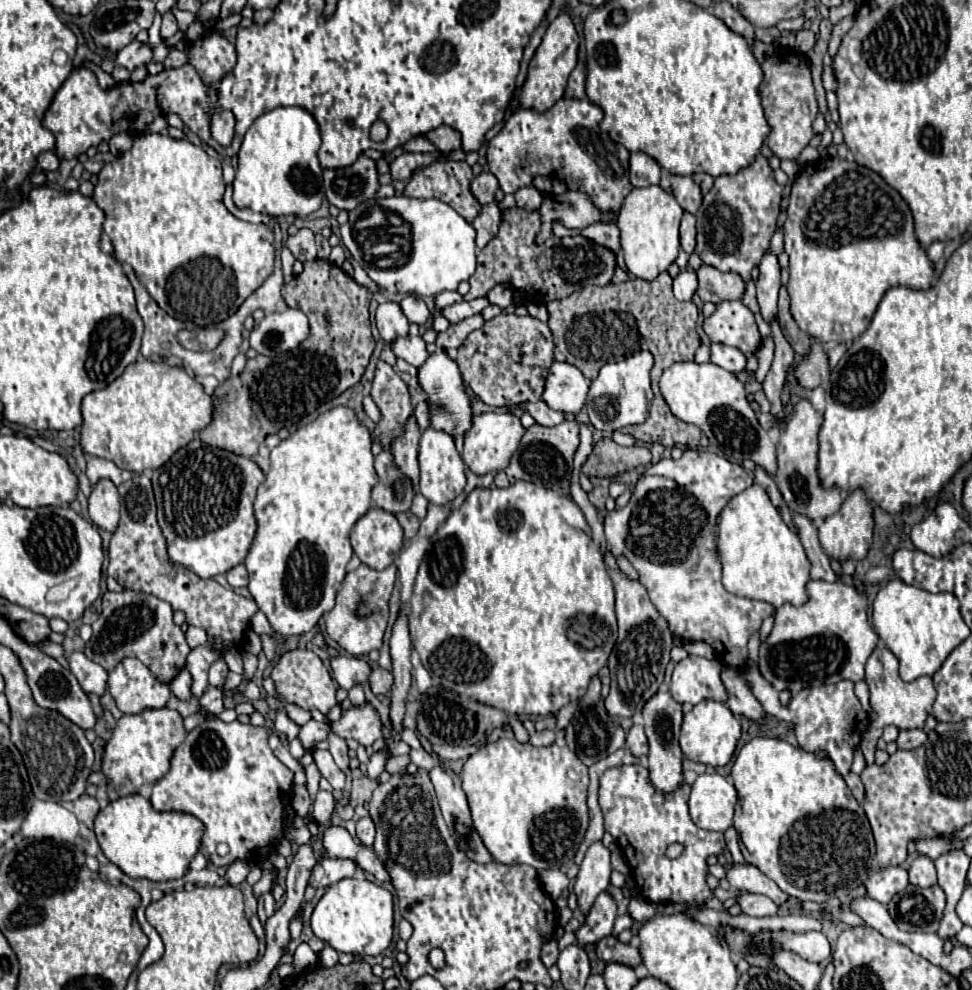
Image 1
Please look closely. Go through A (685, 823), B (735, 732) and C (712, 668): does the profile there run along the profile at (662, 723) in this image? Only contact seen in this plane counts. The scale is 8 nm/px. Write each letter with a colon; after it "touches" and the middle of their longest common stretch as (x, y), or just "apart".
A: touches (657, 789)
B: touches (679, 737)
C: touches (674, 699)

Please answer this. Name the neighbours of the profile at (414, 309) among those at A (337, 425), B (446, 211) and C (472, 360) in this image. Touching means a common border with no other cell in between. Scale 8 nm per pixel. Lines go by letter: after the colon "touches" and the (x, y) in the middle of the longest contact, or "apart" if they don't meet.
A: apart
B: touches (413, 295)
C: apart

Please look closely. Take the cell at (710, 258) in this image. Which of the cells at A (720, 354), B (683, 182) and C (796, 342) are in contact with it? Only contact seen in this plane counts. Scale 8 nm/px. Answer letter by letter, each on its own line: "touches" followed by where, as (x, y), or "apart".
A: apart
B: touches (700, 205)
C: apart

